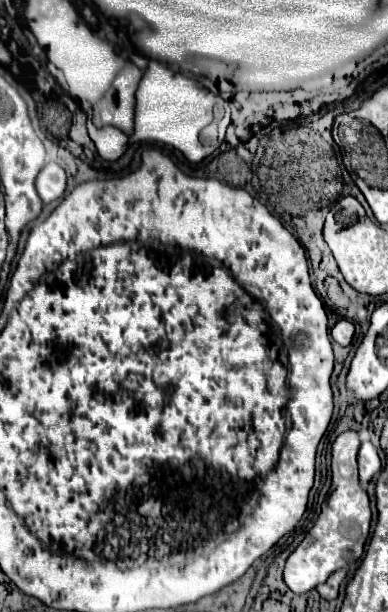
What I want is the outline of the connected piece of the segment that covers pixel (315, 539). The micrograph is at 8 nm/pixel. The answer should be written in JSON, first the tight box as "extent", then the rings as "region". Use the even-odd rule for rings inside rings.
{"extent":[284,432,370,594],"region":[[[344,432],[332,444],[332,492],[322,506],[316,524],[304,536],[300,546],[288,556],[284,566],[284,582],[296,594],[306,594],[308,590],[326,582],[334,570],[356,562],[364,552],[370,530],[370,500],[366,490],[362,490],[358,484],[358,446],[360,440],[356,432]]]}

